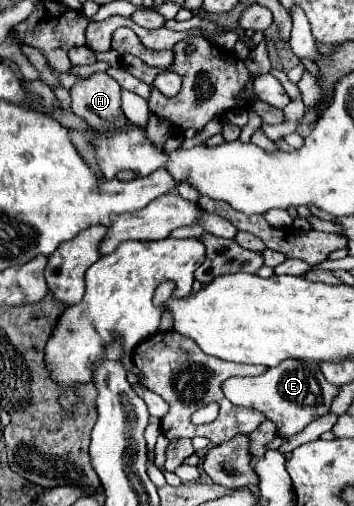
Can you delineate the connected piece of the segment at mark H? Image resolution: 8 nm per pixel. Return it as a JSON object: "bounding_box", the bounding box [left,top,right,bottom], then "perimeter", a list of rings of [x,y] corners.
{"bounding_box":[71,72,123,128],"perimeter":[[[105,72],[93,74],[91,78],[75,84],[71,88],[71,98],[71,110],[93,128],[113,126],[123,112],[121,88]]]}

